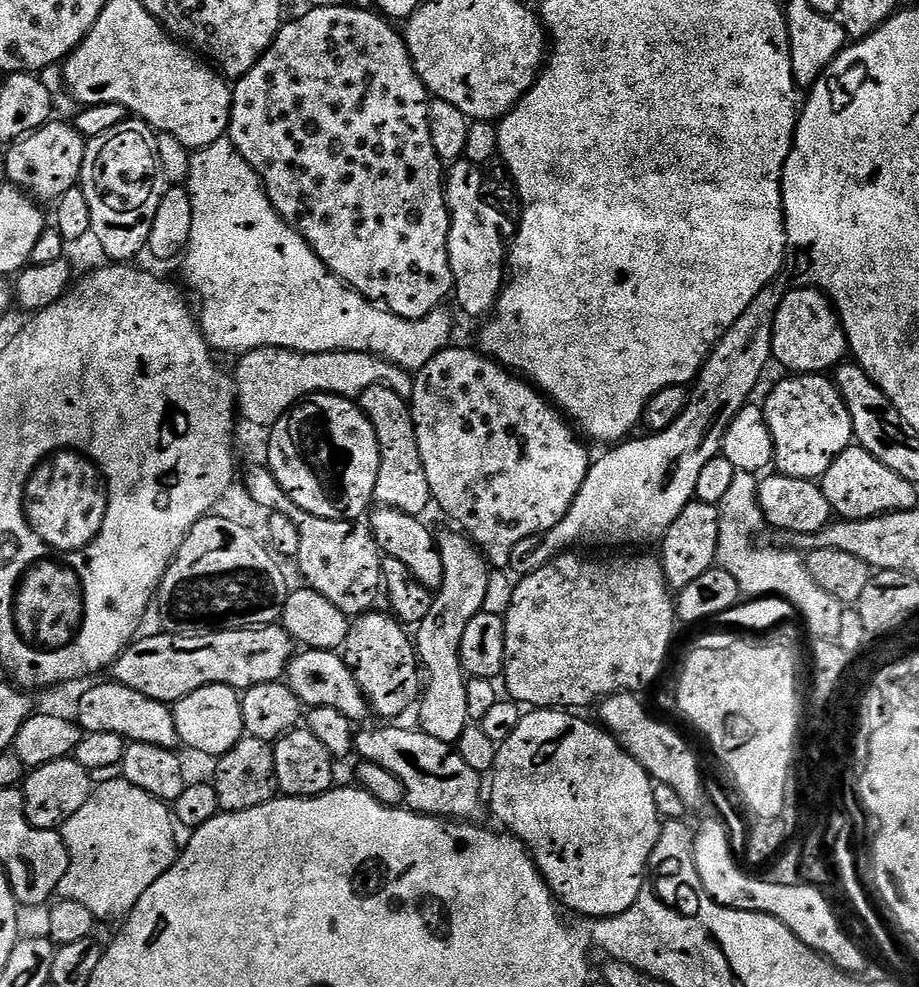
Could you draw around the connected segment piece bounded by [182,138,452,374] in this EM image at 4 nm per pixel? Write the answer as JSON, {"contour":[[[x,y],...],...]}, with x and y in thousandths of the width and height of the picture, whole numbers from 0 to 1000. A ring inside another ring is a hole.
{"contour":[[[245,140],[229,148],[210,153],[208,159],[207,176],[202,189],[209,206],[210,225],[207,229],[205,250],[199,256],[198,264],[200,263],[200,280],[205,283],[206,290],[213,295],[214,302],[218,303],[218,316],[215,312],[218,336],[232,358],[257,357],[256,359],[264,359],[274,357],[279,353],[310,353],[317,357],[402,357],[452,379],[459,371],[464,371],[464,367],[468,367],[468,363],[477,360],[482,353],[489,352],[491,344],[487,343],[492,340],[492,320],[486,316],[486,311],[473,312],[468,318],[464,318],[464,322],[458,324],[433,322],[433,318],[423,316],[422,313],[390,299],[373,284],[369,284],[362,276],[358,276],[357,271],[346,261],[346,257],[342,257],[337,248],[298,213],[298,209],[287,191],[287,185],[283,182],[283,177],[270,167],[268,160],[263,160],[263,156],[257,153],[251,141]]]}

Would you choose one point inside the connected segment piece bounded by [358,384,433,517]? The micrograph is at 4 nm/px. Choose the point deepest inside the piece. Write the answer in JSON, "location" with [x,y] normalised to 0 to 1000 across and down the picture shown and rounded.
{"location":[436,491]}

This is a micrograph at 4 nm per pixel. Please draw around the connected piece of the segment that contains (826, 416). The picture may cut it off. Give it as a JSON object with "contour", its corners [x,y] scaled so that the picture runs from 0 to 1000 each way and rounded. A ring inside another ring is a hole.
{"contour":[[[866,379],[857,384],[862,385],[851,386],[844,393],[845,402],[838,402],[835,409],[837,414],[844,413],[849,405],[859,401],[859,426],[836,427],[842,444],[842,474],[850,482],[891,487],[908,464],[928,453],[927,425],[909,388],[900,380]]]}

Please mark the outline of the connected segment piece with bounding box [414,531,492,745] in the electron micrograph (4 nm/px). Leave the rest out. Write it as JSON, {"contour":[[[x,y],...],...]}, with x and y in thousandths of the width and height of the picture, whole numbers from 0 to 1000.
{"contour":[[[496,539],[476,542],[476,555],[483,578],[482,594],[471,603],[464,626],[450,638],[454,666],[465,687],[454,716],[457,729],[455,736],[468,747],[491,755],[501,750],[503,740],[511,734],[507,708],[508,690],[501,665],[503,643],[508,631],[527,617],[535,581],[521,555],[504,540]]]}

